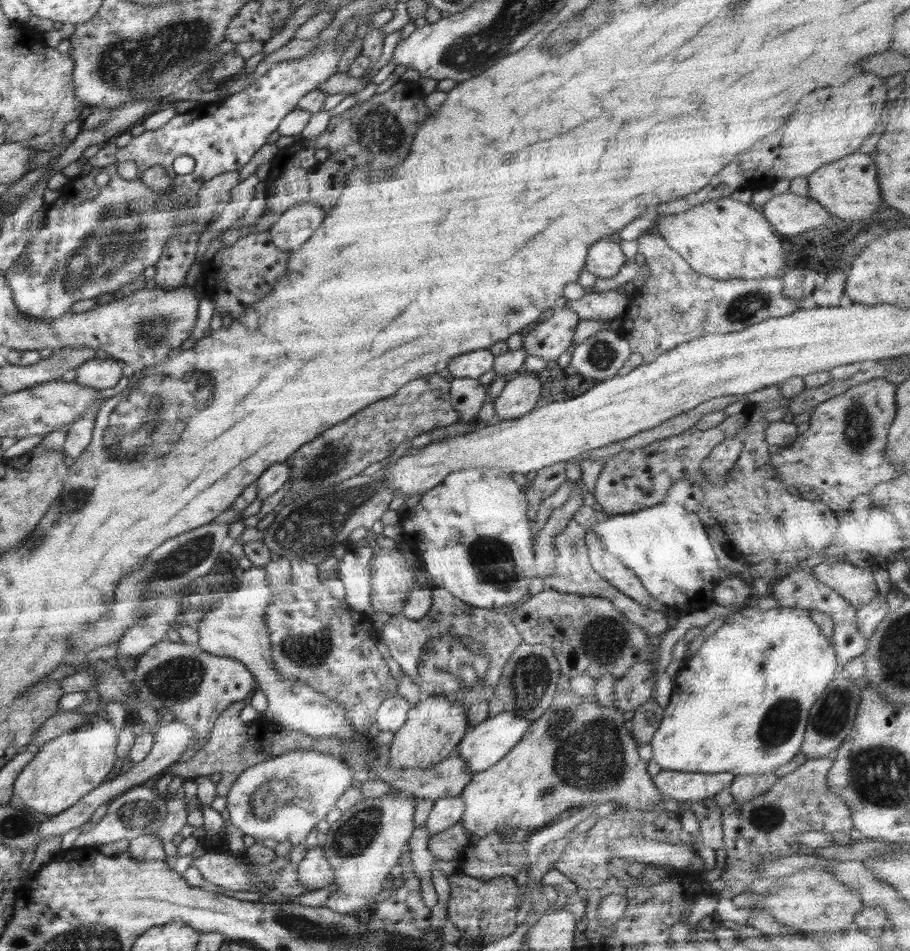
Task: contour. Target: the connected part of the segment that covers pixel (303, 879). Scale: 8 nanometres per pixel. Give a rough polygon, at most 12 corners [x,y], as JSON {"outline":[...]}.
{"outline":[[319,845],[298,865],[298,884],[307,892],[334,881],[333,868]]}

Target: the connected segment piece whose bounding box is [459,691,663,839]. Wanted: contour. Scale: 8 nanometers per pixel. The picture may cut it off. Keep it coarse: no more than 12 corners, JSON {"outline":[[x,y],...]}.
{"outline":[[555,695],[459,794],[481,839],[663,797],[616,708]]}

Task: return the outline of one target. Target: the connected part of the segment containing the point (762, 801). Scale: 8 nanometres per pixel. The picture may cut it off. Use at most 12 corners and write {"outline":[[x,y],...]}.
{"outline":[[834,756],[807,759],[723,808],[724,882],[800,854],[796,834],[854,830],[827,787]]}

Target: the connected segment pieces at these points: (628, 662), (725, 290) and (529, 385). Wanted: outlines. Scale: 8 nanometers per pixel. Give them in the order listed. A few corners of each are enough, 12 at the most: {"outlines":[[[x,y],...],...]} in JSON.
{"outlines":[[[545,588],[516,605],[561,674],[618,680],[661,637],[607,598]],[[664,238],[619,333],[652,363],[683,343],[802,309],[780,277],[715,279]],[[515,374],[493,400],[500,420],[525,416],[537,408],[541,382]]]}

